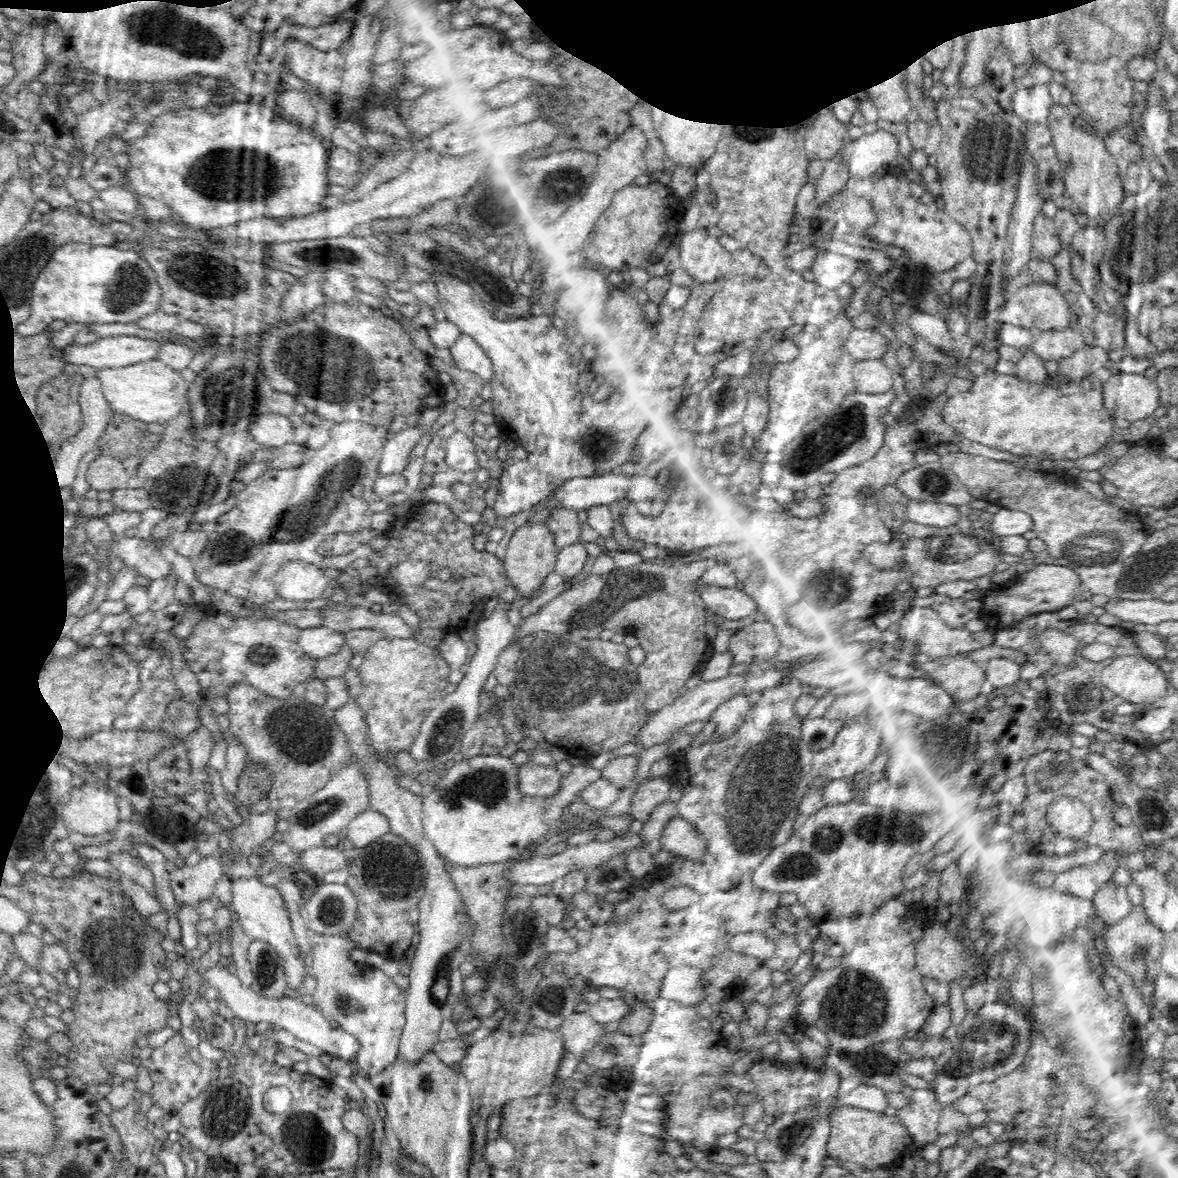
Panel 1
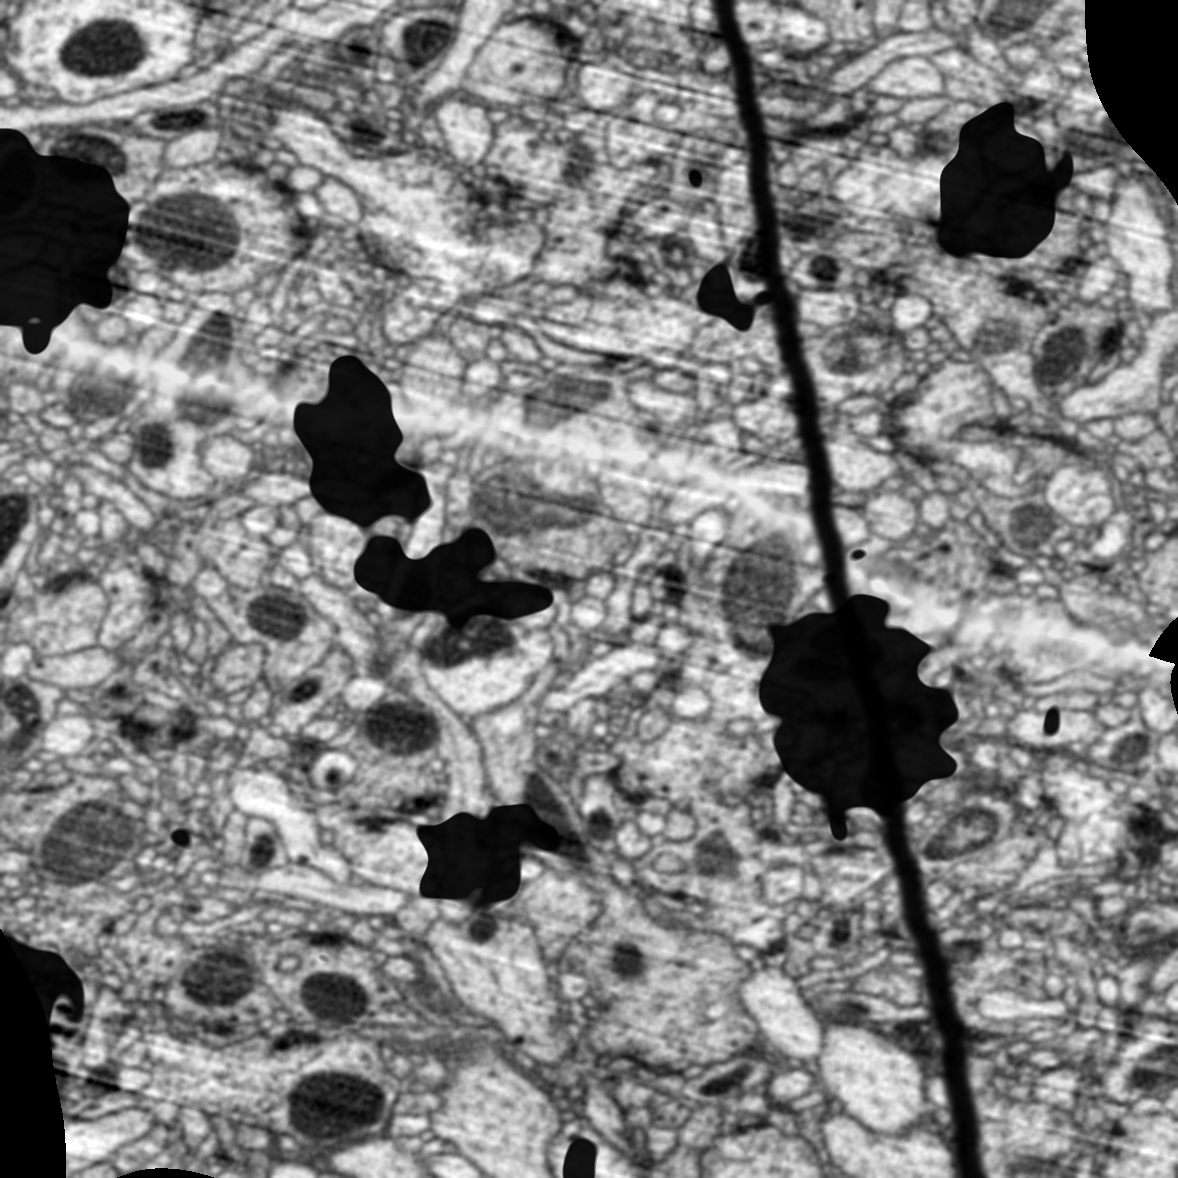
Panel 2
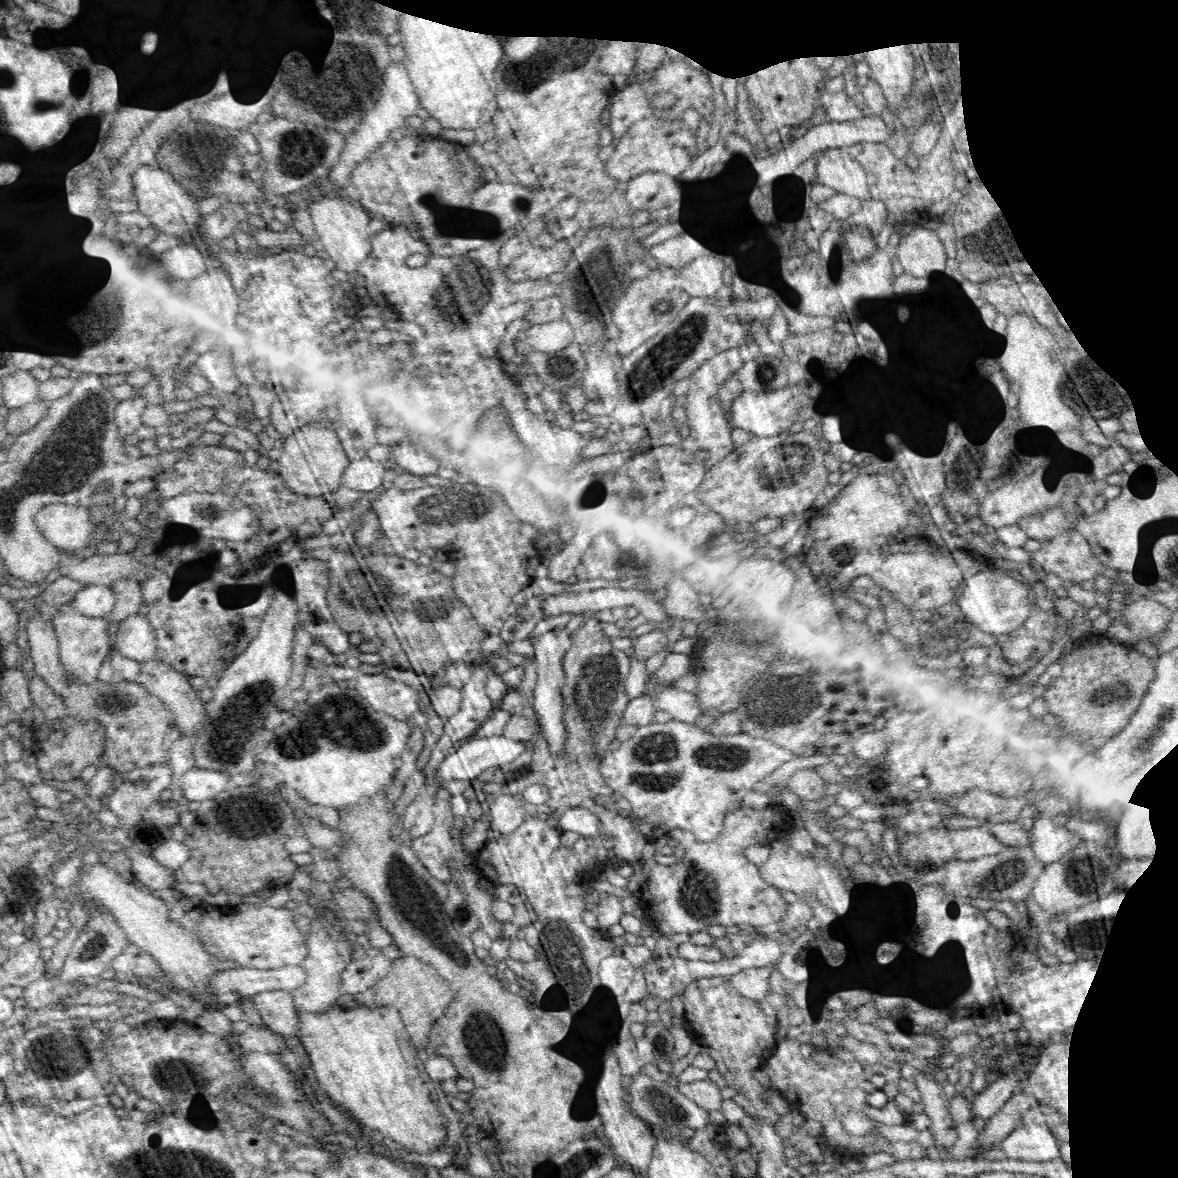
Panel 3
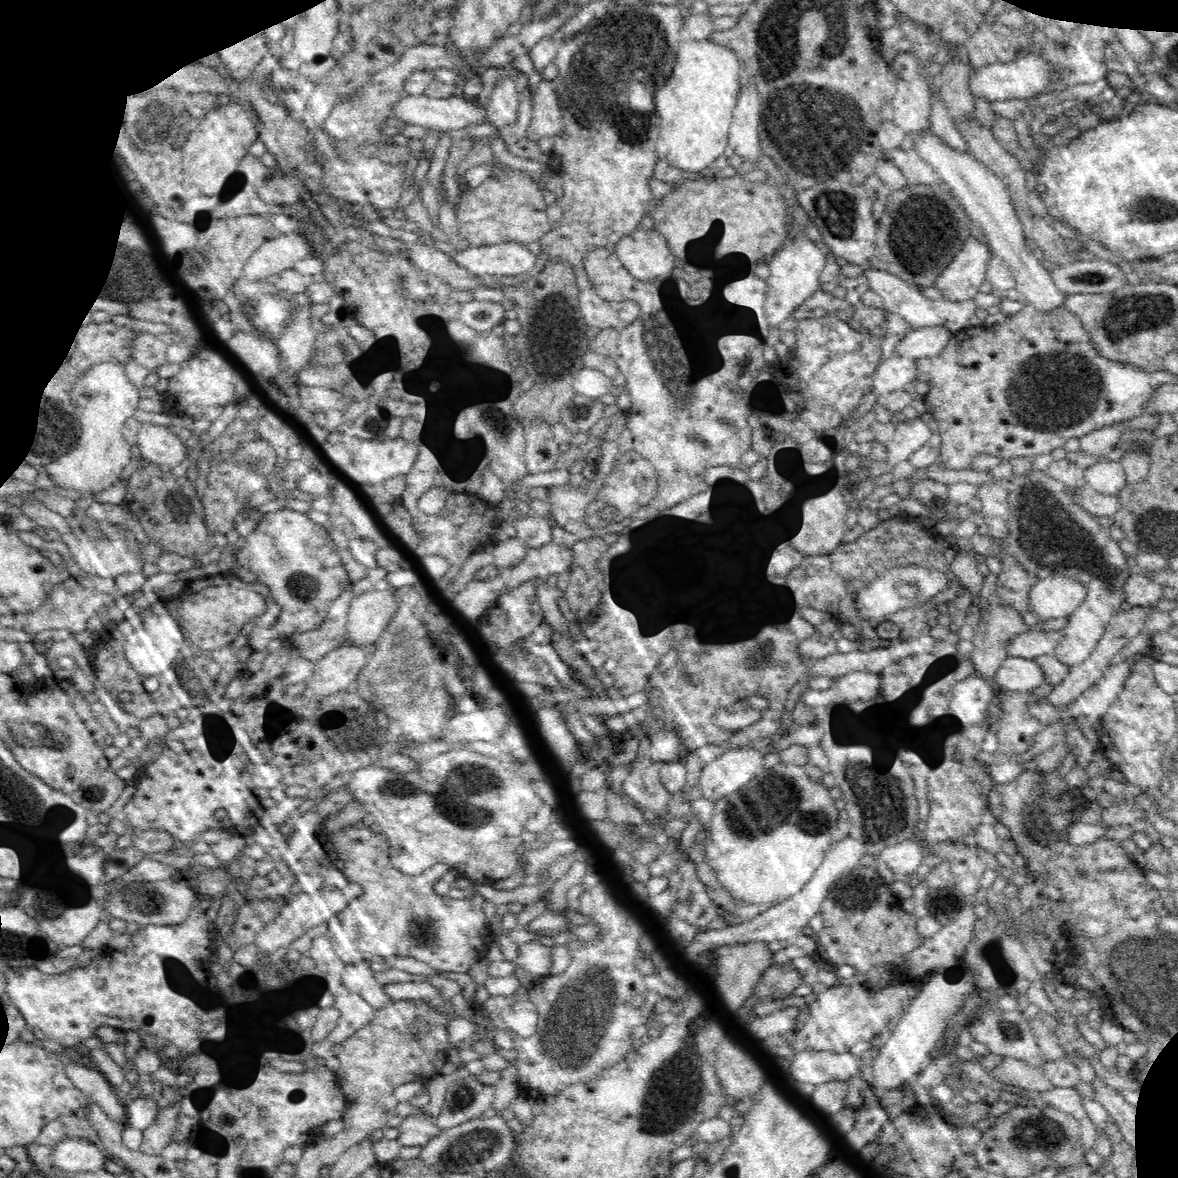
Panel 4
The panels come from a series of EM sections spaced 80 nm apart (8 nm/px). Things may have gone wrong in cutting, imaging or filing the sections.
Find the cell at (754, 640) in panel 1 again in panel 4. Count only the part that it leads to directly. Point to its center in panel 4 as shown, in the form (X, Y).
(516, 615)

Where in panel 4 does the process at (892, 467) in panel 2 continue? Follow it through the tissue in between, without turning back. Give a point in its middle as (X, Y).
(372, 610)

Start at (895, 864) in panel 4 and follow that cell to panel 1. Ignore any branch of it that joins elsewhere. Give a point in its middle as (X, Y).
(369, 827)

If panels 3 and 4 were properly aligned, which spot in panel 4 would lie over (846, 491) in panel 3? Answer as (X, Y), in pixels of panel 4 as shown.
(309, 519)

